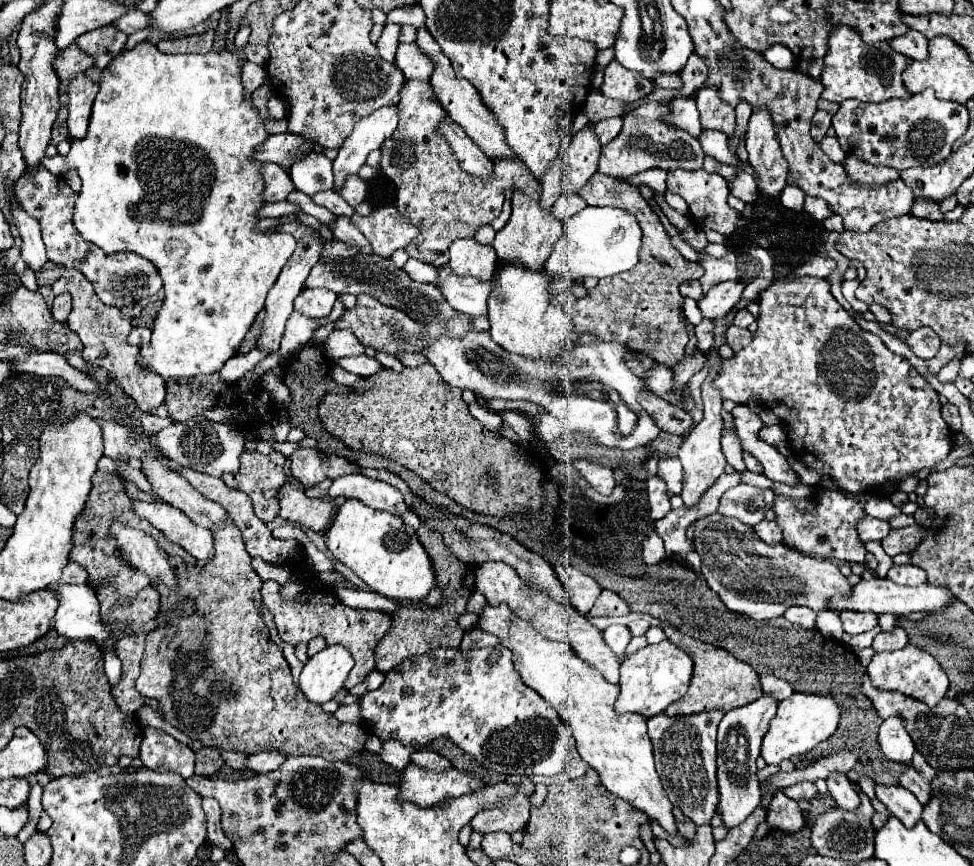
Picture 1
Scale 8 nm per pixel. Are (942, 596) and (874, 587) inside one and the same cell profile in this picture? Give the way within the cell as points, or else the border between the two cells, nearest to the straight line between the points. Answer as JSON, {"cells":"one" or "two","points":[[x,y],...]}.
{"cells":"one","points":[[896,601]]}

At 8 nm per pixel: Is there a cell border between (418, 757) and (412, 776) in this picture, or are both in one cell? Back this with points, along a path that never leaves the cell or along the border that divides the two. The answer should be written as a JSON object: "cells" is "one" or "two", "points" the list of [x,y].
{"cells":"two","points":[[410,763],[423,768],[423,770],[436,773],[443,773],[445,770],[450,770],[453,767]]}

